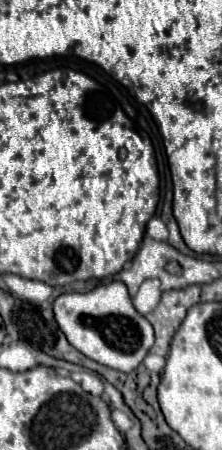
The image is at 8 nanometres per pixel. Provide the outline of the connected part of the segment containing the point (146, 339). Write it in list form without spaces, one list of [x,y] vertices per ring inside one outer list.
[[[115,280],[111,284],[95,286],[89,292],[61,294],[53,302],[55,320],[69,344],[83,352],[87,358],[121,372],[135,370],[155,342],[153,326],[143,314],[135,310],[131,296],[127,300],[127,294],[127,286]]]

